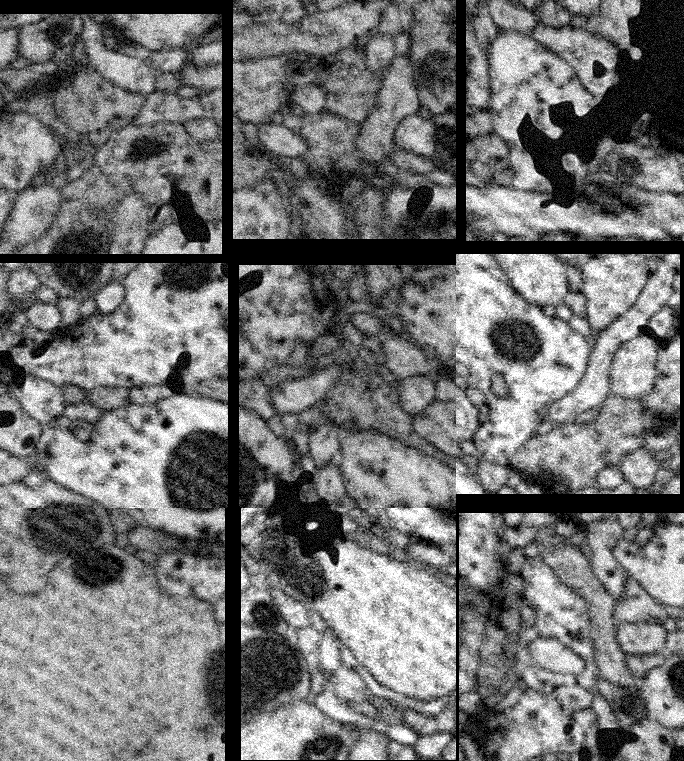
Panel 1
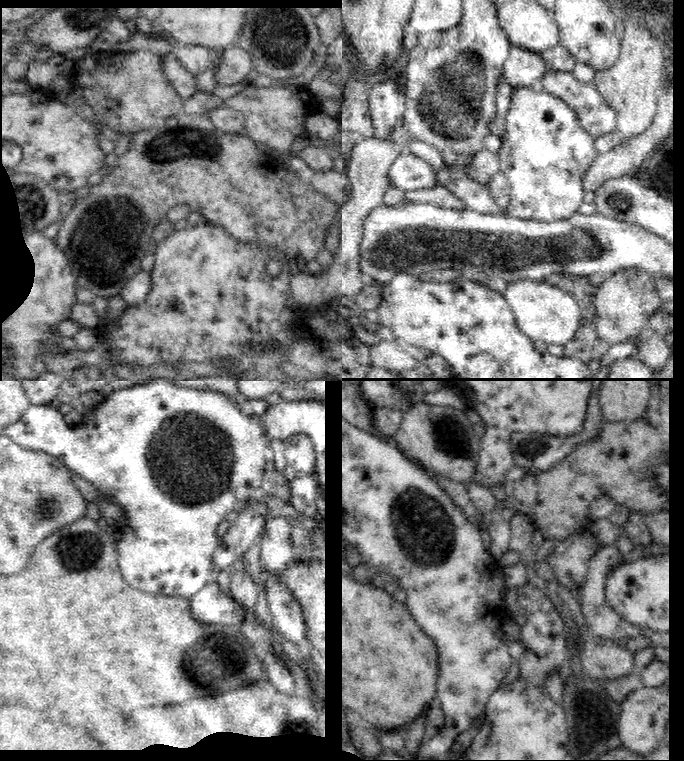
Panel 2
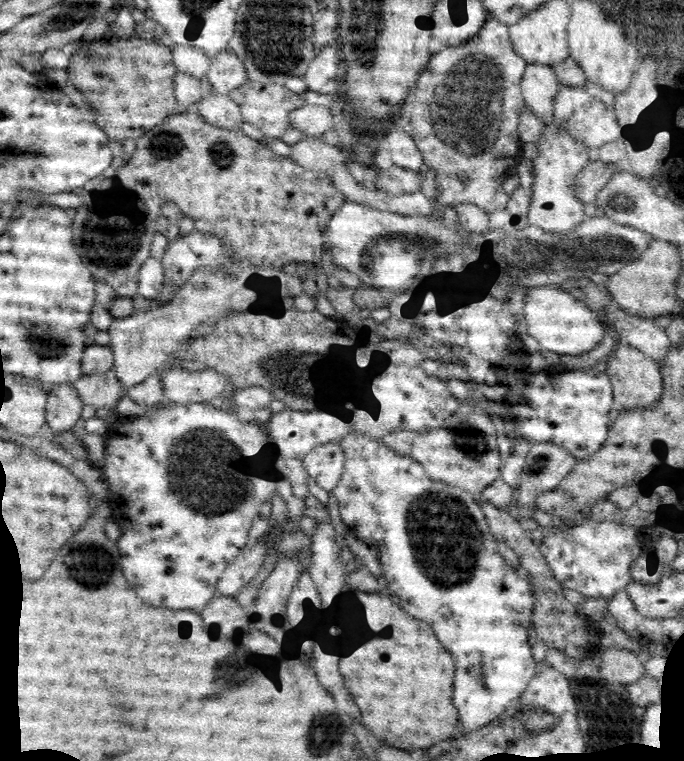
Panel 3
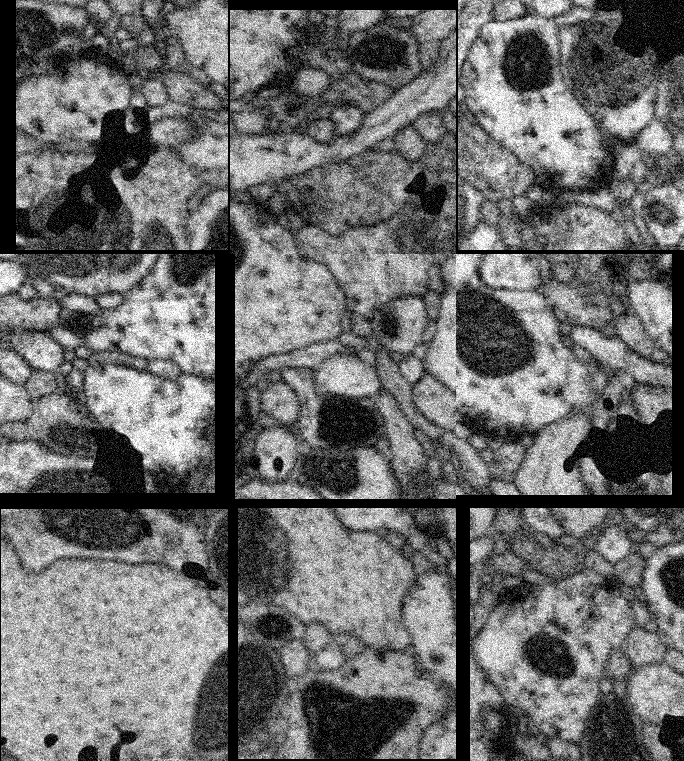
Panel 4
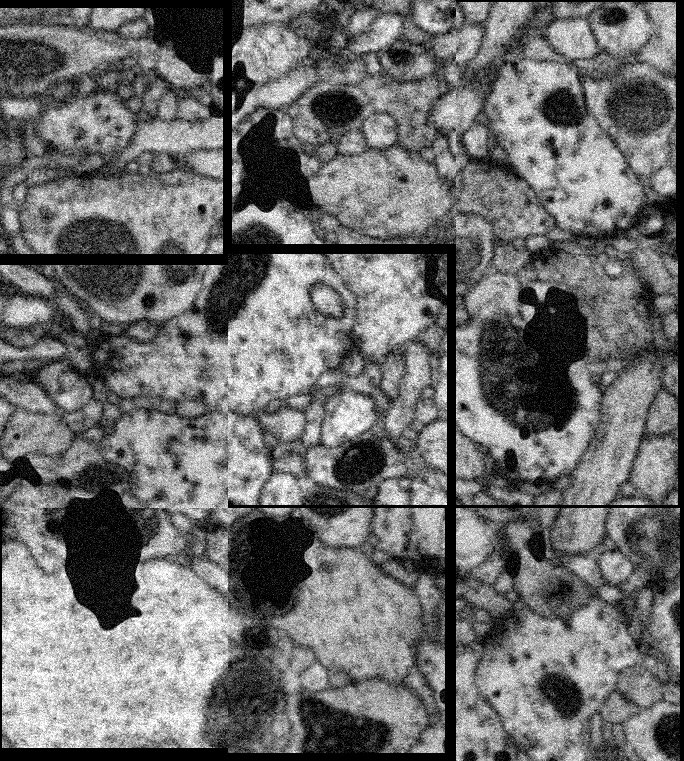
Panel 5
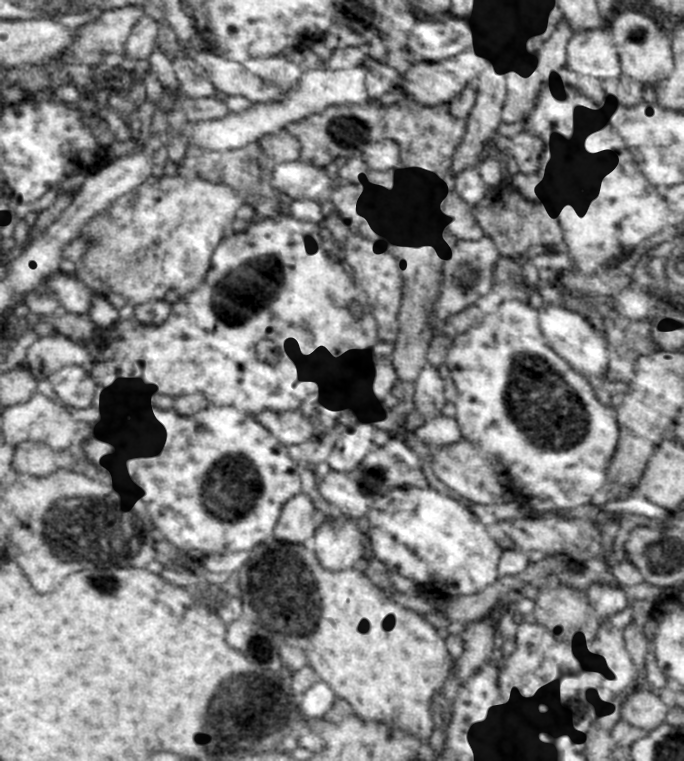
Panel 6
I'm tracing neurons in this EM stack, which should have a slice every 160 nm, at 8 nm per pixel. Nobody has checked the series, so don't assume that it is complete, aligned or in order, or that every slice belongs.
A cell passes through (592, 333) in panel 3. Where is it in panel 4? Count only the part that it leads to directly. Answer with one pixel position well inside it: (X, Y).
(505, 265)

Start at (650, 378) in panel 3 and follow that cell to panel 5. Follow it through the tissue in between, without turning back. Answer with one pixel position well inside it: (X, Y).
(654, 472)

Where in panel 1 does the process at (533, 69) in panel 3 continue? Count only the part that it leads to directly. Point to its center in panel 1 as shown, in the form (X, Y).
(509, 16)

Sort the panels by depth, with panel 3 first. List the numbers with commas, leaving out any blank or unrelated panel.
3, 2, 1, 6, 5, 4

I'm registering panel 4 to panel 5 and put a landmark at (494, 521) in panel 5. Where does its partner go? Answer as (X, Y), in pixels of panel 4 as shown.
(466, 479)

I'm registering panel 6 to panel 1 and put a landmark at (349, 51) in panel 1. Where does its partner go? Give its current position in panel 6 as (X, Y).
(420, 114)

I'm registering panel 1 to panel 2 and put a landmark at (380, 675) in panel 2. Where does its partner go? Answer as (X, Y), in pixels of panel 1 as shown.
(420, 662)

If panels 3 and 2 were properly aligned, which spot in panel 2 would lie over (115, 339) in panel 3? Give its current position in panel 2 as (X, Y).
(116, 346)

